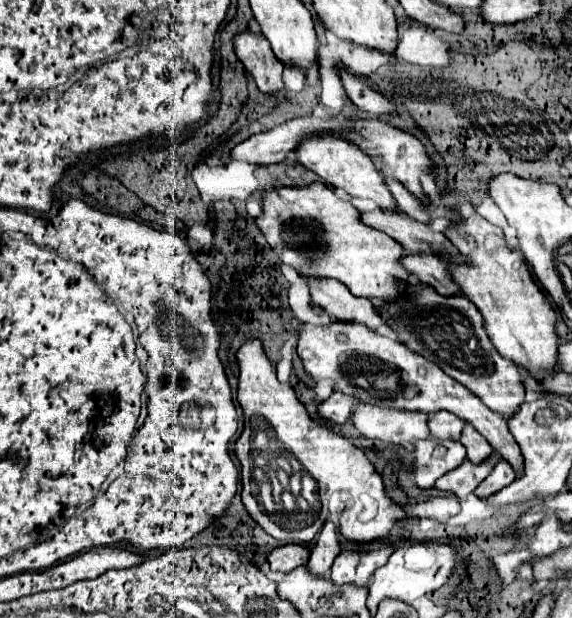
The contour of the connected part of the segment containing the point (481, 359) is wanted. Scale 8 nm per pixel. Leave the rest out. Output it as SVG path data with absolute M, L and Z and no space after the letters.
M408 283L404 297L400 295L394 301L384 301L378 307L378 313L408 349L436 363L446 375L468 387L492 411L508 417L520 403L524 403L524 387L518 365L496 351L484 335L482 315L466 297L444 297L430 285Z

